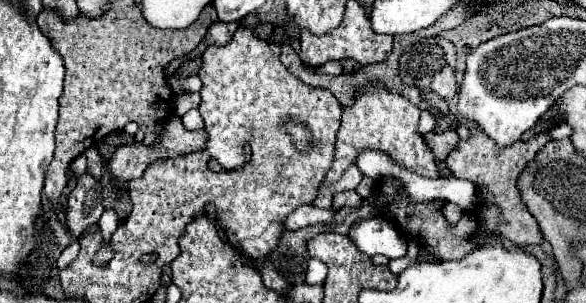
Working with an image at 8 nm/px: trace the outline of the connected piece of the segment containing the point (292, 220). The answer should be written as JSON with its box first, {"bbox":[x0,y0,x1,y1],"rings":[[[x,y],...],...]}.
{"bbox":[284,206,332,230],"rings":[[[298,206],[294,212],[290,212],[286,218],[284,218],[284,226],[288,230],[300,230],[304,226],[310,226],[310,224],[320,224],[320,222],[330,222],[332,220],[332,212],[330,210],[322,210],[322,208],[316,208],[316,206]]]}

